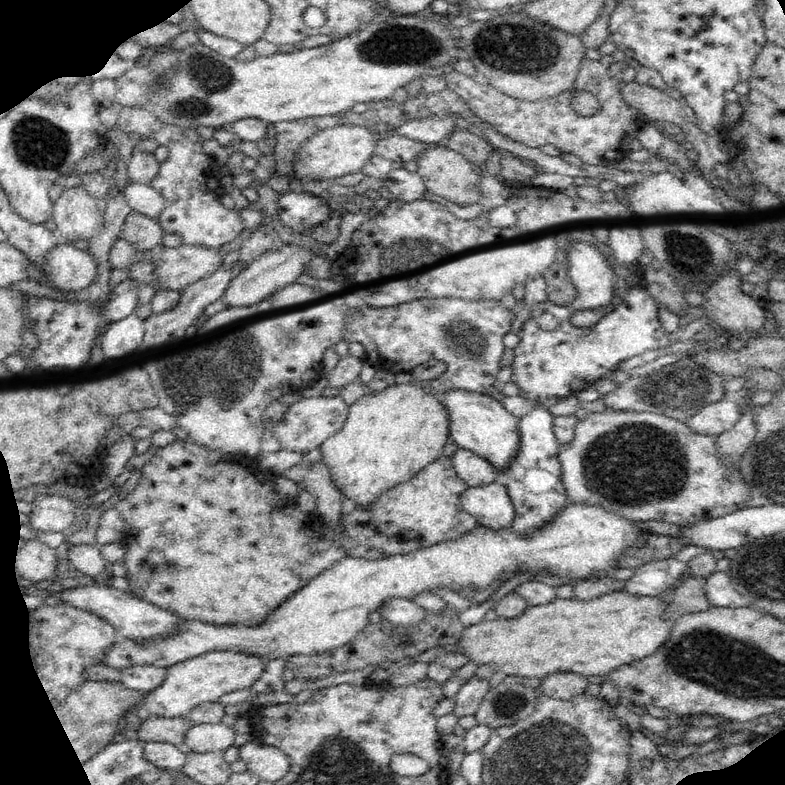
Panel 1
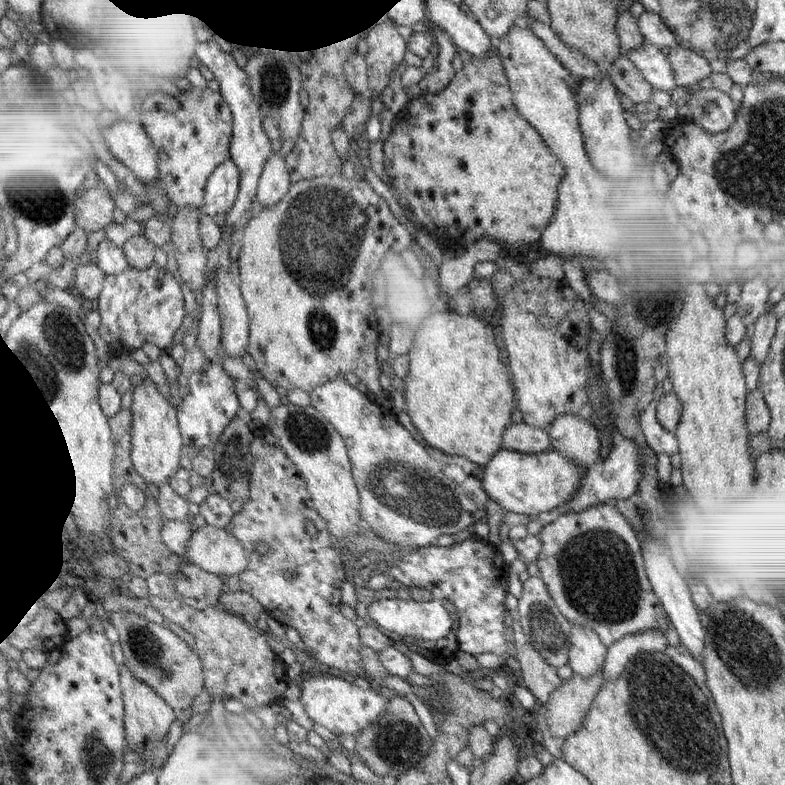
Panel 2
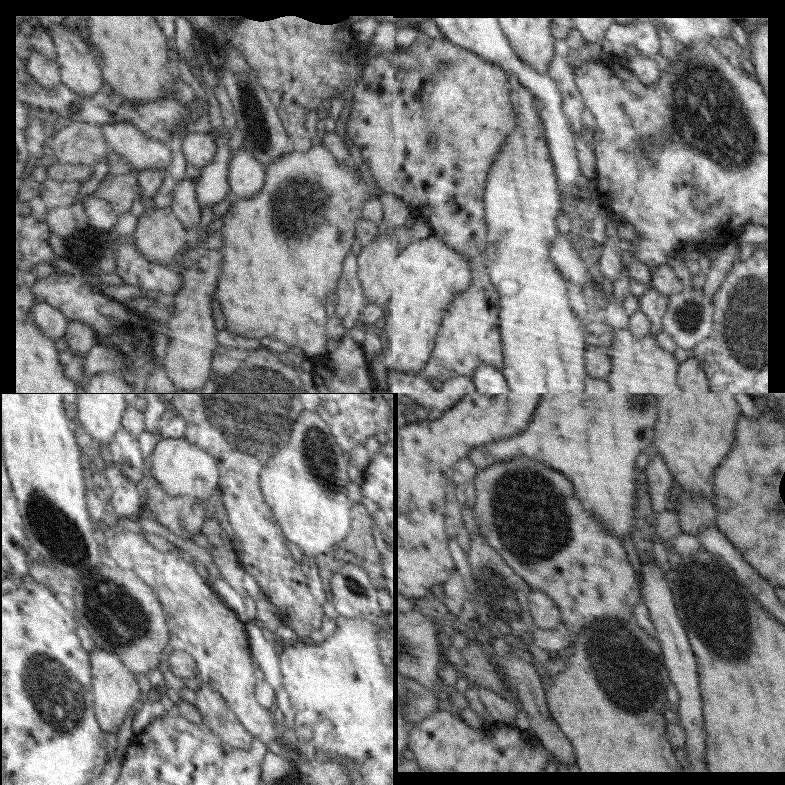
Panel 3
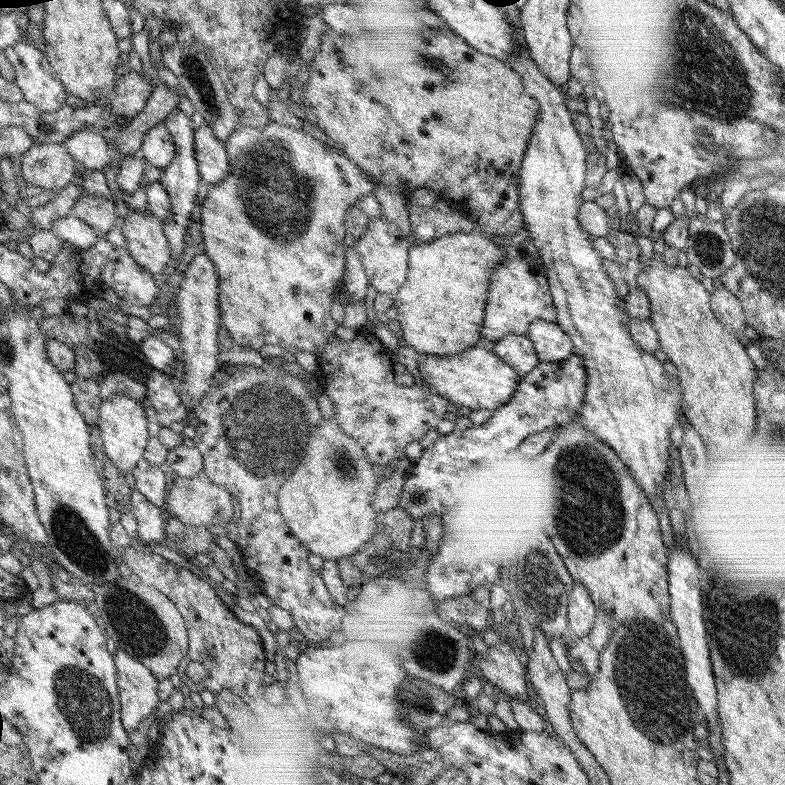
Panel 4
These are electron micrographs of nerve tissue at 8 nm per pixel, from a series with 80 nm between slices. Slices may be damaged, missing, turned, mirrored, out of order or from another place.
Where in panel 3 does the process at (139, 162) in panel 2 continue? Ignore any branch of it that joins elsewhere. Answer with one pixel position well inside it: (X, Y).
(142, 154)

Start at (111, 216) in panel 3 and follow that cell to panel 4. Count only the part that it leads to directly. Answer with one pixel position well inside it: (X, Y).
(70, 230)

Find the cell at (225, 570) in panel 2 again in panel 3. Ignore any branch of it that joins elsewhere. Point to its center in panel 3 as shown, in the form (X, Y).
(180, 470)

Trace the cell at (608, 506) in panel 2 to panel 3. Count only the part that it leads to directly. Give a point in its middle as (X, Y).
(527, 514)

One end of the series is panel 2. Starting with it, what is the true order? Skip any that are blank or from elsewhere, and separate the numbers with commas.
2, 1, 4, 3

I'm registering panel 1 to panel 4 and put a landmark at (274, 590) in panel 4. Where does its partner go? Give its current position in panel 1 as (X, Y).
(566, 203)

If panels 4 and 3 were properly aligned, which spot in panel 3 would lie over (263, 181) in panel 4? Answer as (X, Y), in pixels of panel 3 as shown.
(293, 195)

